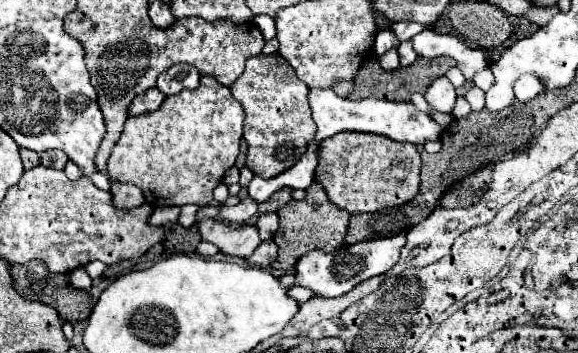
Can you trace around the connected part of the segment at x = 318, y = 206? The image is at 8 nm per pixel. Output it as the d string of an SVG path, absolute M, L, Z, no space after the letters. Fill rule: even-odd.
M312 182L312 186L306 190L304 200L290 200L286 206L282 206L278 210L278 218L280 218L280 226L274 232L272 240L276 242L278 252L288 252L296 260L300 256L306 256L310 250L334 252L334 250L342 248L344 236L348 230L348 222L350 222L350 214L346 210L340 210L338 206L334 206L328 200L326 190L318 182Z

